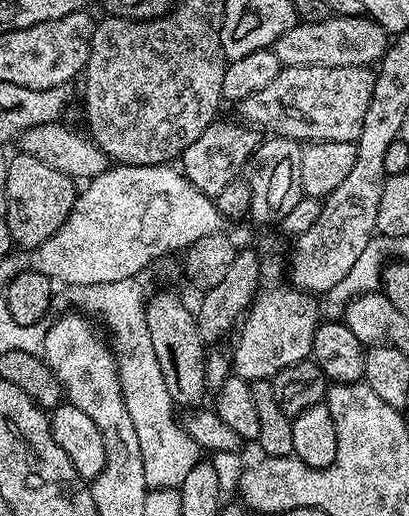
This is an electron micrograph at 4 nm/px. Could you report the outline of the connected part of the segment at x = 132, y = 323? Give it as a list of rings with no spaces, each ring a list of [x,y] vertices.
[[[129,277],[117,282],[101,282],[100,285],[68,287],[67,300],[71,303],[68,305],[82,310],[88,317],[100,316],[105,332],[107,327],[106,335],[115,354],[125,410],[129,410],[129,418],[133,418],[133,426],[137,430],[137,443],[141,445],[148,489],[177,490],[188,477],[189,470],[200,462],[201,449],[197,442],[193,442],[193,438],[189,438],[177,416],[175,420],[177,408],[169,398],[165,377],[161,375],[157,353],[153,351],[153,342],[149,338],[149,326],[145,322],[147,303],[139,282],[136,277]]]

